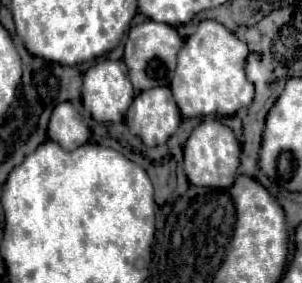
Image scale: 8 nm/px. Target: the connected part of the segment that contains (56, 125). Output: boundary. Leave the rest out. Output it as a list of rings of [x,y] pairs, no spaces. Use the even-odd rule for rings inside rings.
[[[66,101],[54,107],[48,125],[48,137],[56,141],[64,151],[74,151],[74,147],[80,147],[90,139],[90,129],[82,123],[82,117],[72,107],[72,103]]]

